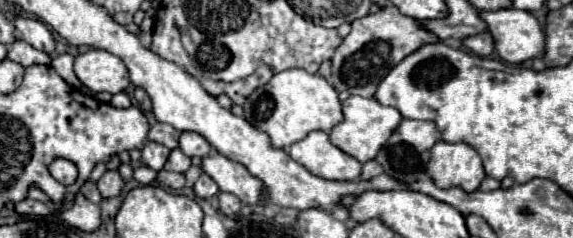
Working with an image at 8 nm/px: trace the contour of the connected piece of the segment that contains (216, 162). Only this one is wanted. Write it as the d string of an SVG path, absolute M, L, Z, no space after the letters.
M212 152L202 158L202 170L218 184L220 192L230 192L242 200L242 204L266 202L262 194L262 182L240 164L226 158L220 152Z

